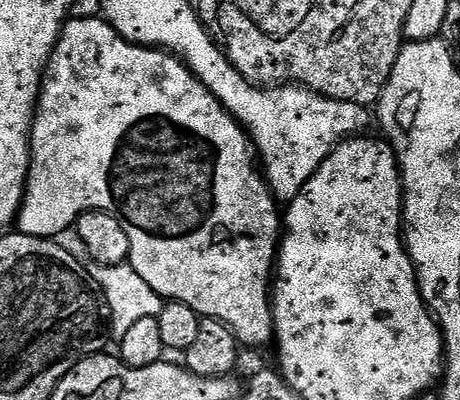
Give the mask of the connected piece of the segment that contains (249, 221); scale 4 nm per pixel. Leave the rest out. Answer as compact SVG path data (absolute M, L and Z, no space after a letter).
M102 17L71 18L64 22L63 30L51 54L51 60L39 87L39 104L35 108L35 122L31 126L31 171L27 177L27 190L17 215L17 230L34 238L58 239L67 229L78 223L81 212L106 210L125 228L129 236L131 256L129 265L162 296L164 300L189 304L200 318L221 320L235 334L244 347L271 346L275 336L275 317L271 311L273 275L277 269L281 245L281 206L266 177L253 157L249 134L239 121L195 78L174 54L149 46L132 45Z

